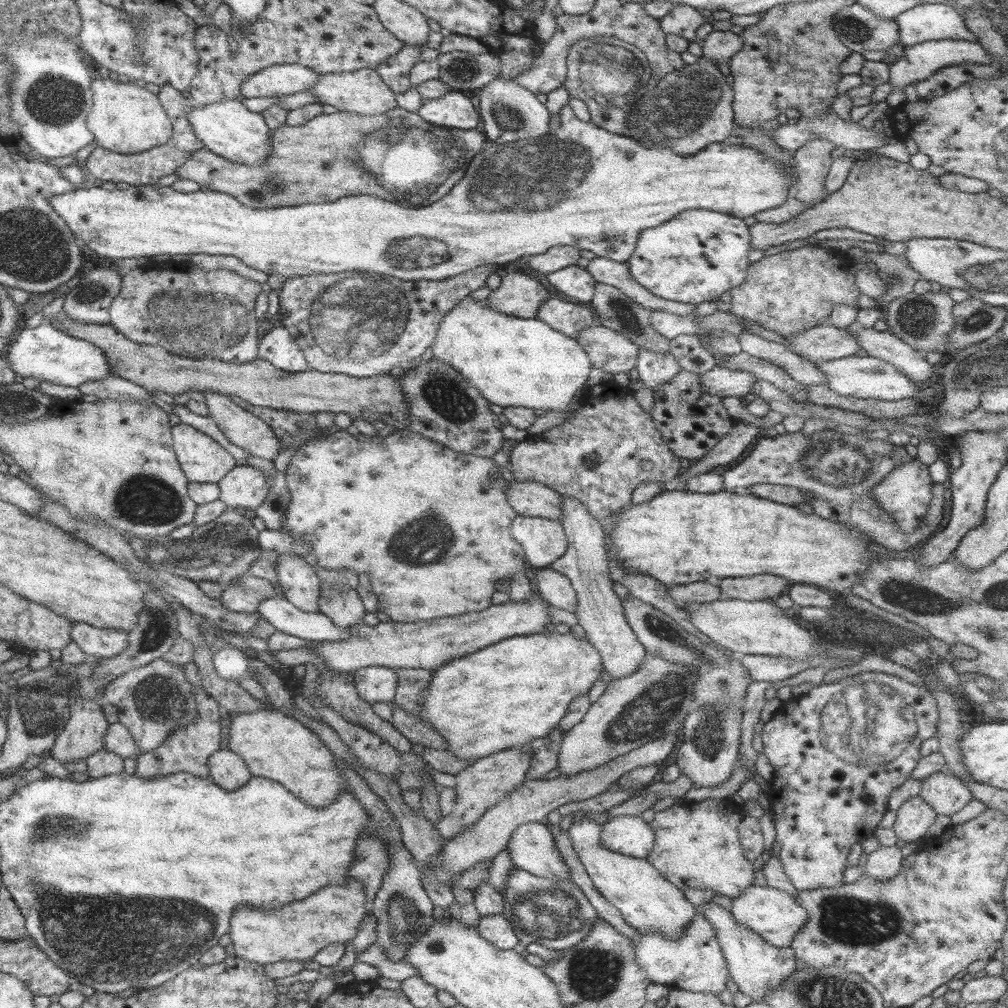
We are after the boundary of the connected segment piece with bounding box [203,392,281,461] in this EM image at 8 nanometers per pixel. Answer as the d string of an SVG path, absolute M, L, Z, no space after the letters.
M217 392L203 393L204 403L209 410L209 419L214 419L218 428L224 433L224 436L237 444L240 448L249 452L252 456L274 461L280 454L278 437L273 430L261 418L255 414L244 410L241 406L235 405L228 396L218 394Z

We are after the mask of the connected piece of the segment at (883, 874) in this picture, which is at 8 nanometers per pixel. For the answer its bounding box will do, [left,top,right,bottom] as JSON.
[863,845,903,880]

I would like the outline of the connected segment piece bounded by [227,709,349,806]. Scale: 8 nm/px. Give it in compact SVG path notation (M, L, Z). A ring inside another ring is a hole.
M279 710L230 714L228 749L242 757L254 777L269 778L302 798L308 806L326 806L349 786L335 767L334 754L319 736L300 721Z

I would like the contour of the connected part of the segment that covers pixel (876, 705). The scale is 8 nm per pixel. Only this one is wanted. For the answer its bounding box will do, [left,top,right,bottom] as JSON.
[762,671,939,890]

